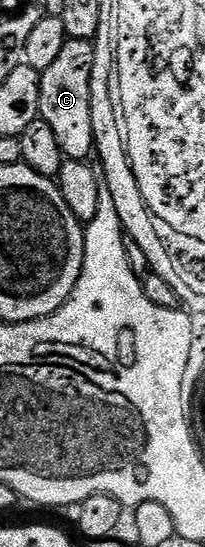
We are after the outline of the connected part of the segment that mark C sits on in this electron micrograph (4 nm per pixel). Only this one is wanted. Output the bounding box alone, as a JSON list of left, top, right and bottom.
[40,39,94,159]

